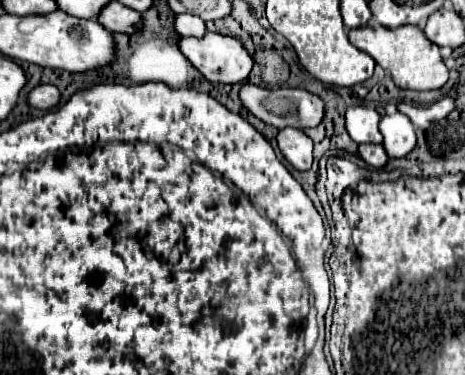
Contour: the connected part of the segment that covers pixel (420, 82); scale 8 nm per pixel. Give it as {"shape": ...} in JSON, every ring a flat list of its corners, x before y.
{"shape":[[372,19,364,27,350,29,348,39,354,47,366,51,376,61,376,65,388,71,396,87,414,89,414,91,430,91,430,89,440,89,448,81,448,69,442,63,438,45,426,39,424,27,426,27,426,21,424,25,402,25,396,29,388,29]]}

